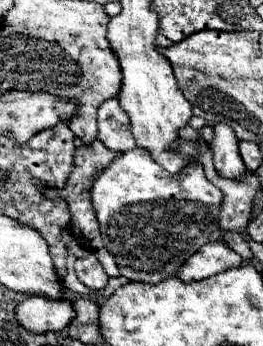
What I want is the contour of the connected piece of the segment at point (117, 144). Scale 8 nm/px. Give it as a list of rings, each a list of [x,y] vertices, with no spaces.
[[[107,99],[99,107],[97,123],[99,123],[99,139],[107,149],[115,153],[125,153],[135,147],[135,139],[129,127],[129,117],[119,107],[117,99]]]

